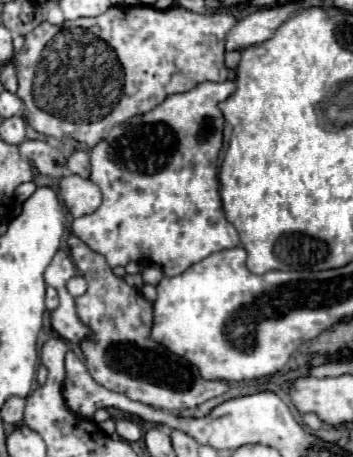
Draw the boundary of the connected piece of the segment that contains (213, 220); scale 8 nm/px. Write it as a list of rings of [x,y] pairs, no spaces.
[[[227,80],[227,82],[203,82],[199,86],[195,86],[189,92],[183,94],[173,94],[169,98],[165,98],[157,108],[153,108],[151,112],[143,114],[143,116],[135,116],[131,120],[127,120],[125,124],[115,126],[109,136],[105,140],[101,140],[93,150],[91,150],[91,180],[101,188],[103,192],[103,204],[89,216],[81,216],[75,218],[73,222],[73,234],[77,238],[81,238],[85,244],[89,244],[89,248],[93,248],[95,252],[103,254],[107,258],[107,264],[111,268],[115,266],[127,266],[129,262],[141,262],[141,264],[159,264],[165,272],[165,276],[177,276],[181,272],[185,272],[191,264],[203,260],[205,256],[219,252],[219,250],[227,250],[227,248],[235,248],[239,246],[239,234],[235,230],[235,226],[231,222],[227,222],[225,214],[223,214],[223,206],[221,206],[221,196],[219,196],[219,182],[217,182],[217,156],[223,144],[223,114],[217,108],[217,104],[221,100],[225,100],[231,92],[235,90],[235,82]]]

